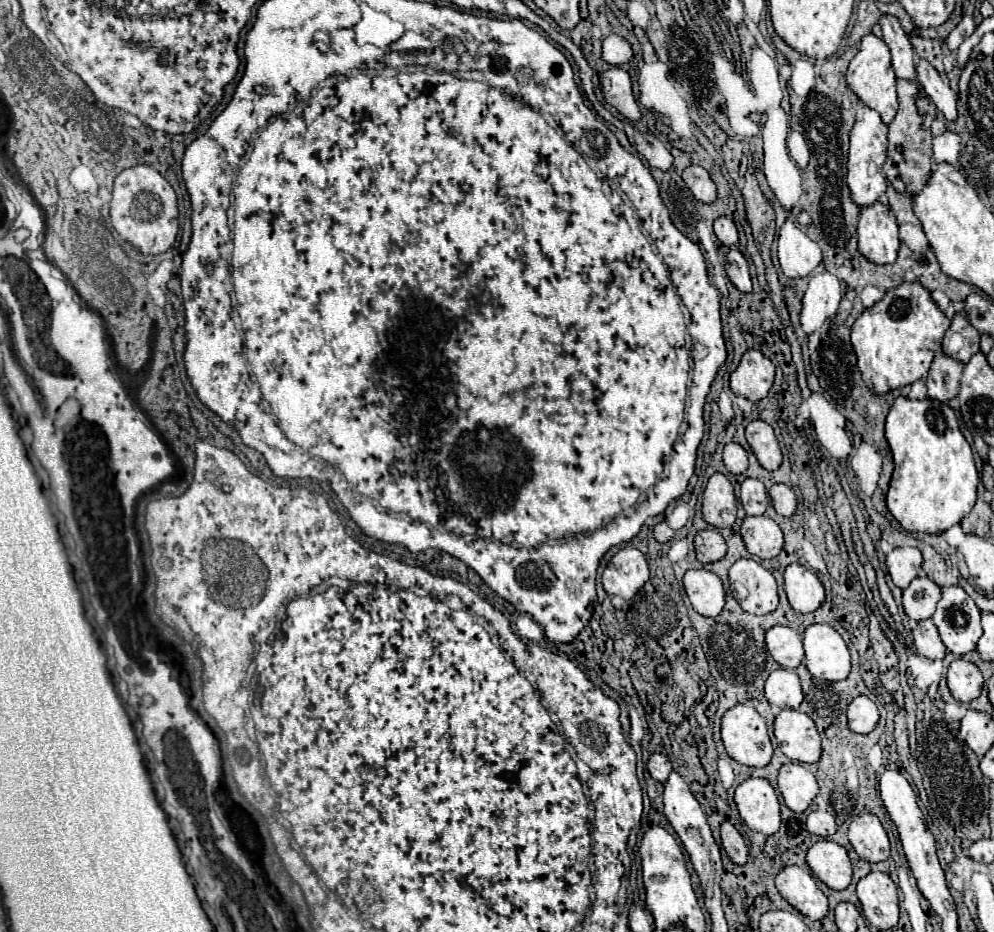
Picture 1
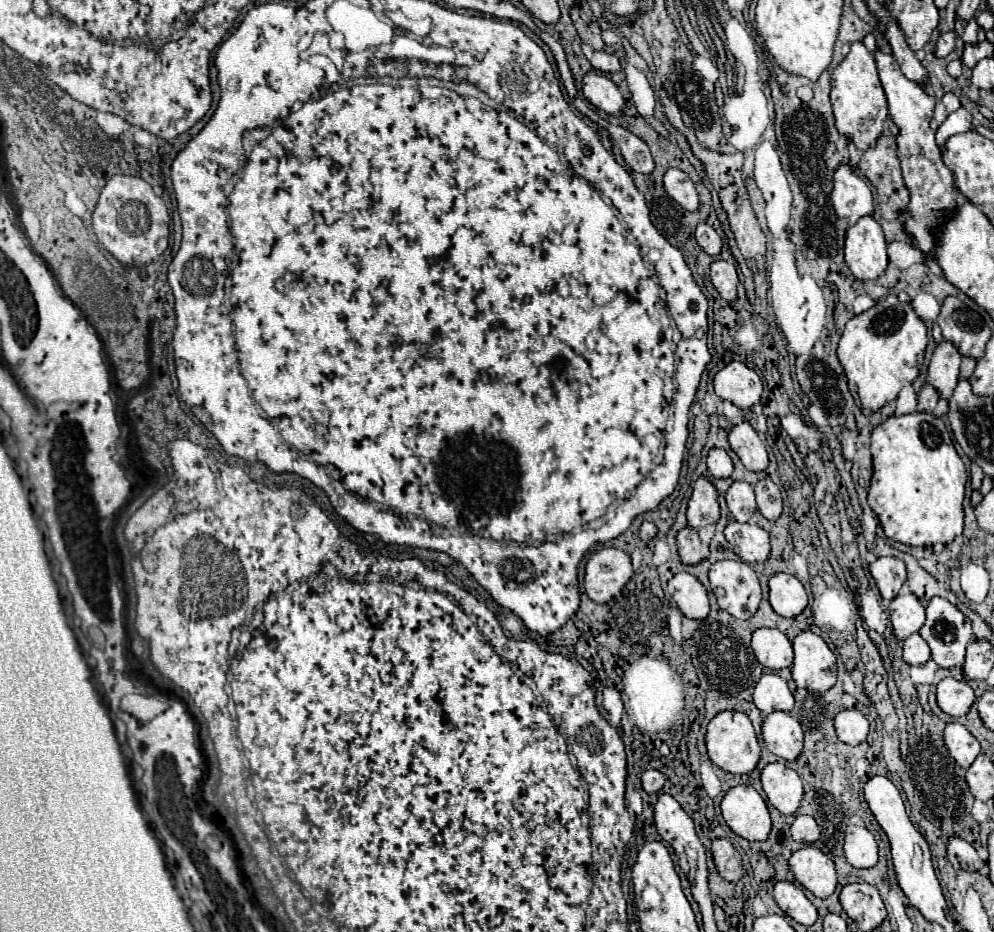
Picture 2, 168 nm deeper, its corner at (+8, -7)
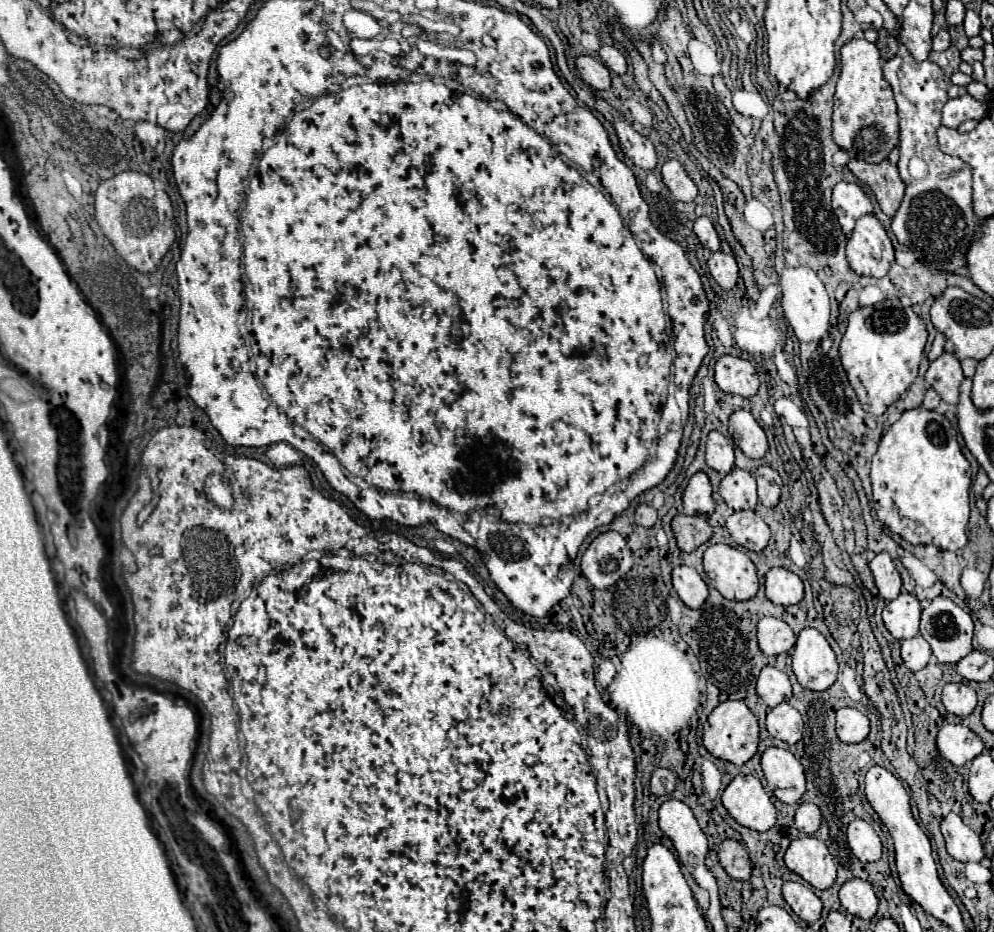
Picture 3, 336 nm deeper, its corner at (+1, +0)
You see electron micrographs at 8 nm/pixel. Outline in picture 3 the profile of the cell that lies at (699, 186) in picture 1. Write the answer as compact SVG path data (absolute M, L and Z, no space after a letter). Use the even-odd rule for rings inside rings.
M674 159L662 165L662 181L678 201L694 201L694 197L698 195L696 185L686 175L684 167Z

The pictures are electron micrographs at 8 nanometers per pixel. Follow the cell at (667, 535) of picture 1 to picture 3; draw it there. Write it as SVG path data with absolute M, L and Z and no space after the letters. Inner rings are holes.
M640 503L634 511L634 517L636 517L636 523L642 525L642 527L652 527L658 519L656 515L656 509L652 505L646 505L646 503Z

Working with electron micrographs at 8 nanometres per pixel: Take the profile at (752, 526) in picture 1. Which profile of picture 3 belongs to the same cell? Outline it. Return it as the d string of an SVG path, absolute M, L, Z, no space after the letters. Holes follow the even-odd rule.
M752 509L734 511L726 519L726 527L732 539L750 551L762 551L770 541L770 527Z

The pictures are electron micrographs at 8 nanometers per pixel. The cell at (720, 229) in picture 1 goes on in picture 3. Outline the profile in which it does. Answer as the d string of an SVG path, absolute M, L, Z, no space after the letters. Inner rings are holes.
M700 217L696 223L694 223L694 233L700 241L700 245L704 249L710 249L710 251L718 251L720 249L720 241L718 241L718 233L712 225L712 221L708 217Z

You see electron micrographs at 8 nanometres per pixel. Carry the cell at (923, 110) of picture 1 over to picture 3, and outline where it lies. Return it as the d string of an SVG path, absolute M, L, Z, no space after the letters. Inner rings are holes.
M904 47L886 61L884 65L884 79L890 83L894 91L894 99L898 105L898 117L900 117L900 161L898 161L898 173L906 187L904 199L892 219L892 233L896 235L898 243L912 249L916 259L926 265L932 271L938 273L954 273L960 267L966 267L966 251L968 245L974 241L974 235L978 233L978 223L974 223L974 209L972 209L972 173L968 165L960 159L954 159L938 149L936 131L940 127L940 109L948 101L948 87L950 83L944 79L942 69L936 63L930 61L916 61ZM920 159L924 165L922 175L910 175L910 161Z

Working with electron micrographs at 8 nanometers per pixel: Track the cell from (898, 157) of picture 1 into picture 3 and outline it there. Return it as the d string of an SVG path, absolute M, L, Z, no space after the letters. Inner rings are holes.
M850 159L846 165L864 185L868 185L880 205L880 209L888 215L894 217L896 209L902 203L904 197L904 183L898 175L898 167L894 167L888 159L872 165L862 159Z

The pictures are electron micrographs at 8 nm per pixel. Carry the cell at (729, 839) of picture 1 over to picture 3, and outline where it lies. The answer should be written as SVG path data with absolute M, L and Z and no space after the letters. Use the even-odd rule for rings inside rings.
M726 839L720 843L718 861L724 871L736 881L746 881L752 873L752 863L746 847L734 839Z

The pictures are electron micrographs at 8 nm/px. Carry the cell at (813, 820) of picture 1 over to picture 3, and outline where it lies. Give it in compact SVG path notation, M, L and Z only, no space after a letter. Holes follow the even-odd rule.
M802 803L798 809L796 809L796 829L802 833L802 835L814 835L818 829L820 829L820 809L814 805L814 803Z

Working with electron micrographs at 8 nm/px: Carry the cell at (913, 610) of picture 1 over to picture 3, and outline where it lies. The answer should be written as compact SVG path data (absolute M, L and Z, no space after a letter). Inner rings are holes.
M902 591L894 601L886 603L882 611L882 621L894 639L910 639L918 635L920 613L920 601L912 593Z

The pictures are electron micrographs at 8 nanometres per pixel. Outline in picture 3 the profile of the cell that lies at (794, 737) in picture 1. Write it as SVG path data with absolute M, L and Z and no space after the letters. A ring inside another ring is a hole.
M780 703L768 711L766 727L772 737L794 745L796 741L802 739L804 723L802 723L800 713L790 703Z

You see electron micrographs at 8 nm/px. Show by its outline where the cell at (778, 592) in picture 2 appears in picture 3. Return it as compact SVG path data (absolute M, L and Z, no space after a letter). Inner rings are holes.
M770 569L766 573L766 597L782 607L796 605L804 597L802 579L788 569Z

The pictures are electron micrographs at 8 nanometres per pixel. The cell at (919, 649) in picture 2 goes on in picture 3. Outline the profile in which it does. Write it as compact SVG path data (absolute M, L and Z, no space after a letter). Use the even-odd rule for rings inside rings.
M916 635L912 639L902 641L900 655L902 655L904 665L910 671L920 671L920 669L924 669L928 665L932 651L930 651L930 645L926 643L926 639L922 635Z

